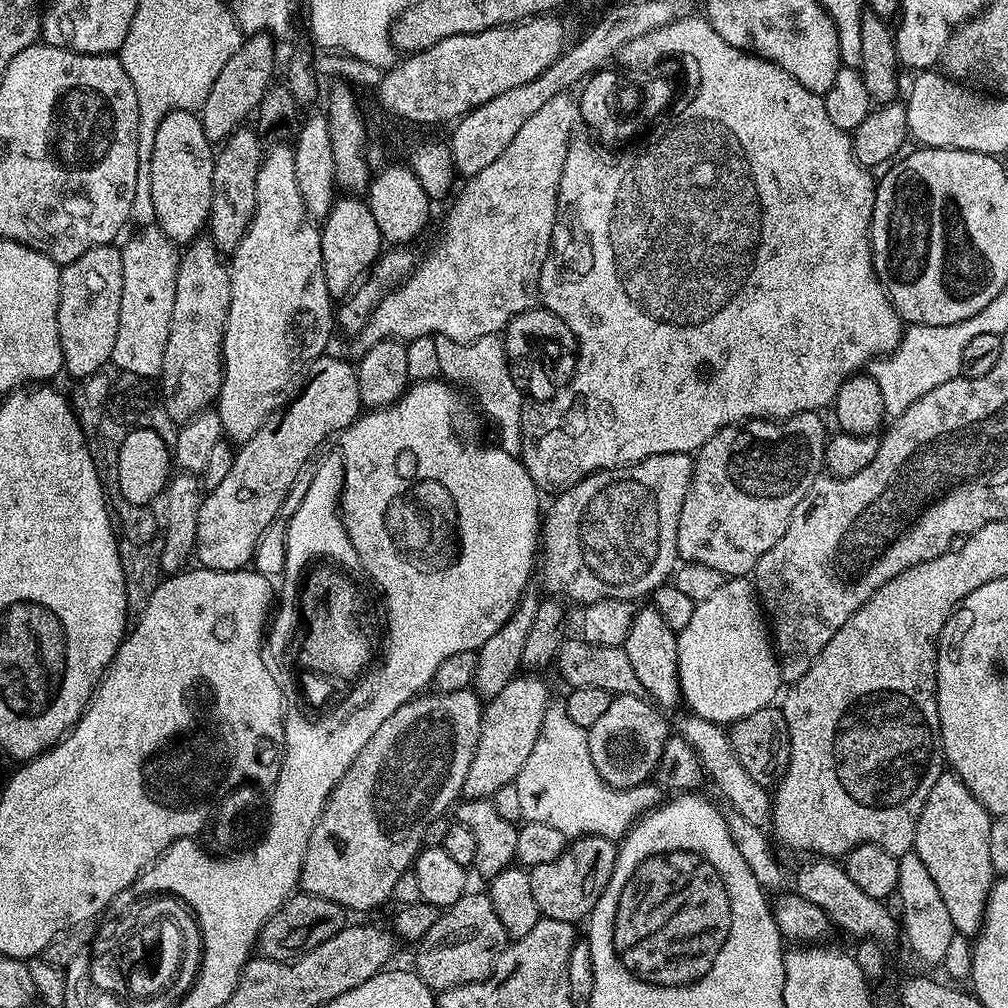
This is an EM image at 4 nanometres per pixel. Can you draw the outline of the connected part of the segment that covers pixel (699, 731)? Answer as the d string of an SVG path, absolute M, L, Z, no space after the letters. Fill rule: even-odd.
M684 714L682 718L673 719L672 726L698 754L705 775L710 782L711 780L714 782L719 792L730 802L732 810L737 815L746 818L748 822L765 827L771 821L771 795L765 787L748 777L733 751L727 731L721 725L691 714Z

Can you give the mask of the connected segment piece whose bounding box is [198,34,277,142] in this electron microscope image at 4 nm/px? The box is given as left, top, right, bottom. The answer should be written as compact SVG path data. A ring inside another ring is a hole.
M252 34L243 41L240 49L230 58L226 66L219 71L205 104L200 107L198 115L204 134L211 142L223 142L236 129L257 111L269 85L273 83L272 71L276 68L277 41L267 34Z

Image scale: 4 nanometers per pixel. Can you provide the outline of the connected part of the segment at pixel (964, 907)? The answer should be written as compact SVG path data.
M951 770L941 771L939 778L930 786L930 794L926 794L926 802L922 806L922 814L916 819L916 833L912 843L918 858L922 858L930 878L934 878L934 886L938 886L938 894L942 894L942 903L950 914L950 922L962 937L975 937L984 923L984 911L988 905L988 895L992 892L994 873L990 862L990 830L993 817L970 794L966 782L958 778Z

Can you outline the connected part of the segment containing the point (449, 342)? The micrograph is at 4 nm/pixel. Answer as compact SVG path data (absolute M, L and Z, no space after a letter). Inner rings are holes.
M440 334L434 339L434 347L437 351L438 366L440 367L439 375L445 381L453 382L455 385L465 384L466 387L472 388L476 394L477 402L484 407L485 414L497 424L496 434L500 438L498 447L506 450L506 454L519 457L522 450L522 410L526 403L526 396L520 393L523 392L521 385L514 382L512 377L514 368L504 349L503 339L499 335L483 336L463 344L454 338Z

